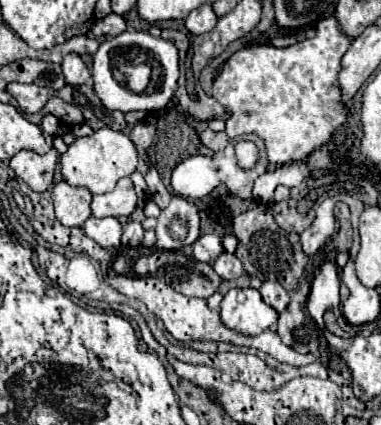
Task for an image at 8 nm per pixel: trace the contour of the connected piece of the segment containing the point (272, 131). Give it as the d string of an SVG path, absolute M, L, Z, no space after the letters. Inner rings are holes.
M327 17L317 23L317 35L285 49L277 47L245 47L233 53L223 65L219 77L213 81L213 97L225 107L227 121L225 133L233 139L243 133L255 133L265 141L269 159L279 159L281 165L305 159L311 151L329 141L335 127L347 121L347 111L341 101L337 85L337 73L341 69L341 57L349 49L351 41L339 31L335 17Z

